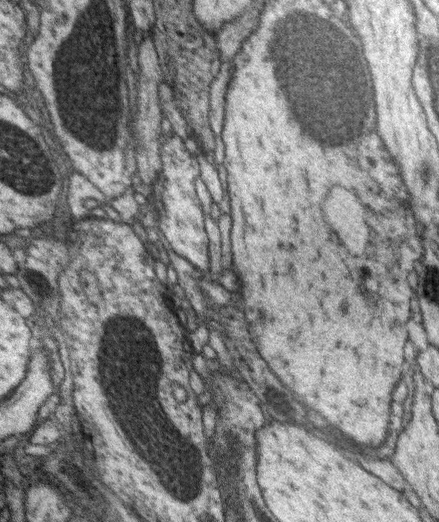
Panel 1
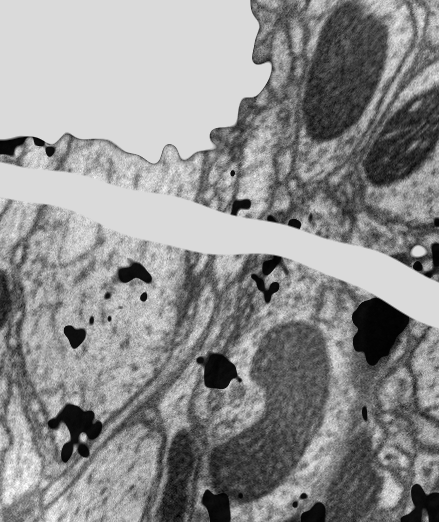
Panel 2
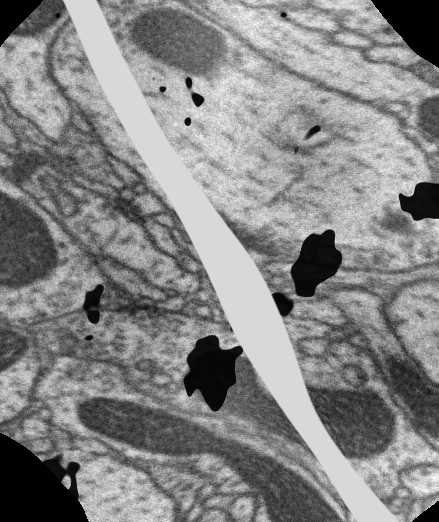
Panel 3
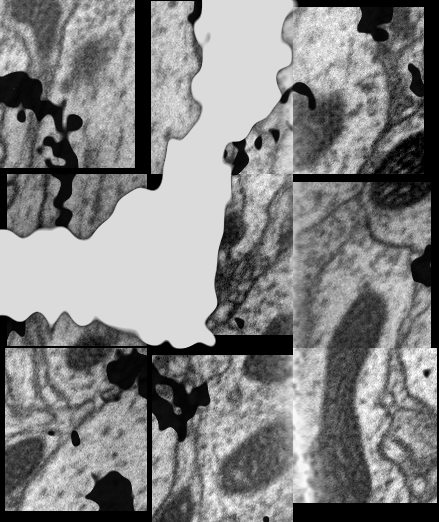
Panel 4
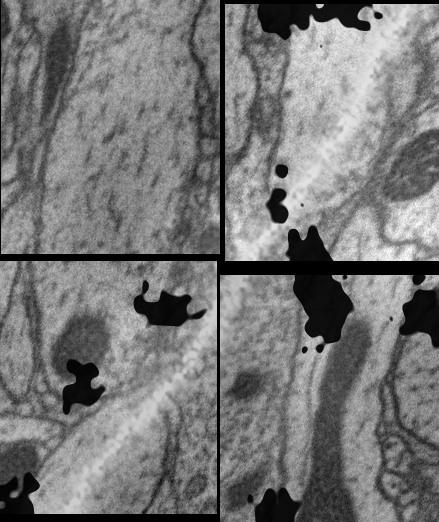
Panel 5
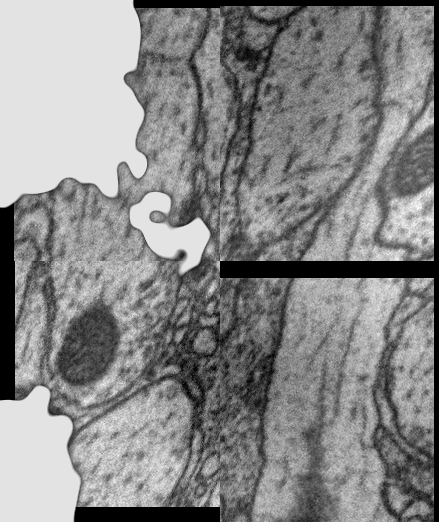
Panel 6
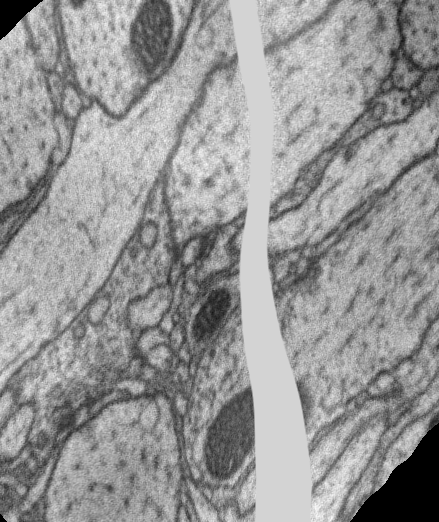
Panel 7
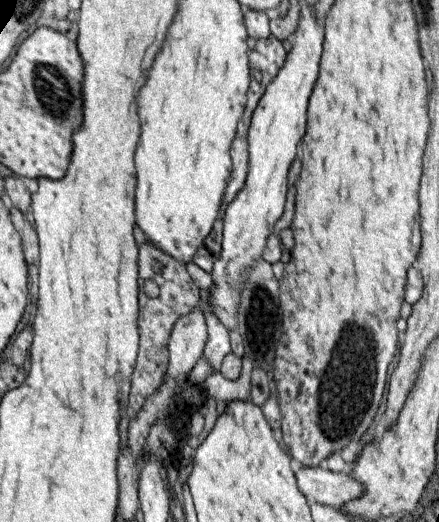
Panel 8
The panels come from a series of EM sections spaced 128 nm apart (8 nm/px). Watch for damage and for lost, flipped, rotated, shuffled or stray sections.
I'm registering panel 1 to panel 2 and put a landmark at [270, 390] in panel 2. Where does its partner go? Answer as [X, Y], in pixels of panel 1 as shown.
[161, 390]

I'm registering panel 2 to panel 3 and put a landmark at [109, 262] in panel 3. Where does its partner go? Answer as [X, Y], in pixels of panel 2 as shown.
[273, 172]

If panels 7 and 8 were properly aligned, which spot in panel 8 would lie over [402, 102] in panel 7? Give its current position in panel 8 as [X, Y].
[267, 44]

